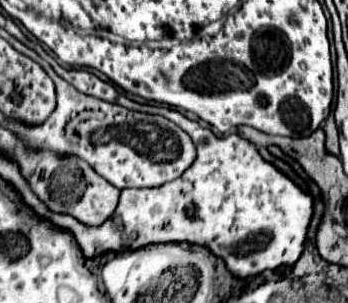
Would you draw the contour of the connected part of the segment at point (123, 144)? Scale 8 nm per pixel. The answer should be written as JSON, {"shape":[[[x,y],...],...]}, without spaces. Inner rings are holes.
{"shape":[[[58,74],[52,78],[56,82],[56,96],[58,104],[56,110],[48,116],[50,128],[54,128],[54,140],[30,140],[36,148],[50,148],[58,154],[76,154],[92,164],[92,168],[106,178],[116,188],[158,188],[166,182],[180,178],[196,160],[196,148],[192,138],[178,128],[174,122],[162,116],[140,114],[118,104],[110,104],[98,100],[94,96],[86,96],[62,80]],[[90,112],[86,120],[78,124],[78,136],[70,138],[66,134],[66,126],[70,120],[84,116]],[[98,134],[98,140],[94,140]],[[100,134],[108,136],[110,140],[100,140]]]}

